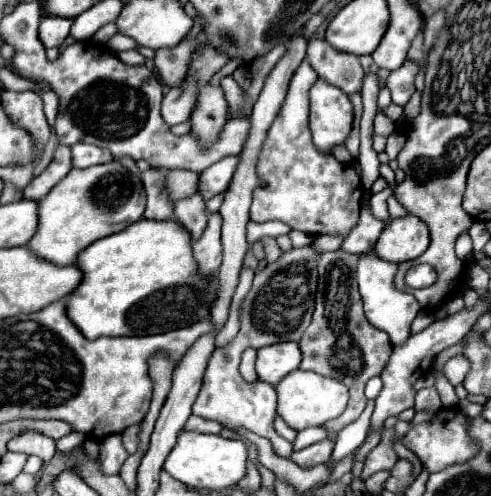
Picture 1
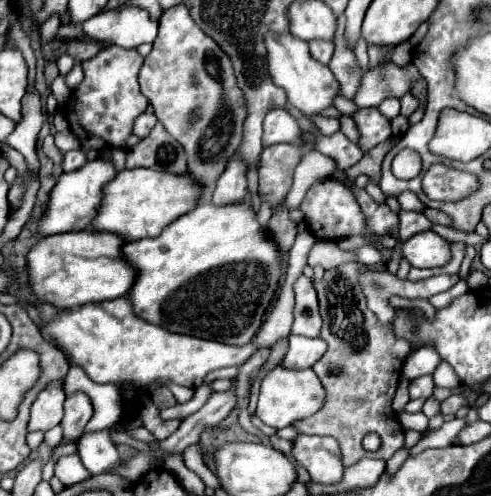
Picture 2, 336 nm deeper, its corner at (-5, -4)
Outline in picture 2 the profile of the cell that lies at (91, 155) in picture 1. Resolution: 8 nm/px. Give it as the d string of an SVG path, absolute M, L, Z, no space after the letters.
M69 150L69 152L65 152L61 166L63 166L63 172L71 172L71 170L81 168L85 162L87 162L87 158L81 150Z

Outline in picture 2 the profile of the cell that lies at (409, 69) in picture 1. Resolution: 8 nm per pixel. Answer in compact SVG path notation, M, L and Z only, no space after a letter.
M405 94L403 98L401 98L401 114L403 116L411 116L415 110L417 110L417 106L419 106L419 102L411 96L411 94Z

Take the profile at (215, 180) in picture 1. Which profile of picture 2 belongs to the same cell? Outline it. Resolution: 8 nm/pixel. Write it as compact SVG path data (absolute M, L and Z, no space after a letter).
M273 108L265 116L263 146L279 144L279 142L293 144L293 140L297 140L297 136L301 136L299 124L297 124L297 120L285 108Z

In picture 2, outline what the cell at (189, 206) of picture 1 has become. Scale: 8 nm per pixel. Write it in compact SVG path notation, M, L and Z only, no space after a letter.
M179 4L163 12L153 50L139 72L139 84L155 116L185 148L191 176L195 176L199 184L213 188L227 160L241 144L247 106L229 56L191 20L185 6Z

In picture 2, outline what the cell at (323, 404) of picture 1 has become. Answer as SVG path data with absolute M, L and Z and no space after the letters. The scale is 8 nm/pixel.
M275 366L261 380L257 416L267 426L273 426L275 430L279 430L279 428L291 426L295 420L303 420L303 418L313 416L315 412L319 412L323 400L325 400L325 390L323 390L317 374L311 368L289 370L289 368L283 368L283 366Z

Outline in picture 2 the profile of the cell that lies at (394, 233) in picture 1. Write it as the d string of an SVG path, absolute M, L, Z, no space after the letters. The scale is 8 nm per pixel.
M427 230L411 236L403 244L403 256L415 268L439 268L451 260L451 248L445 238Z

